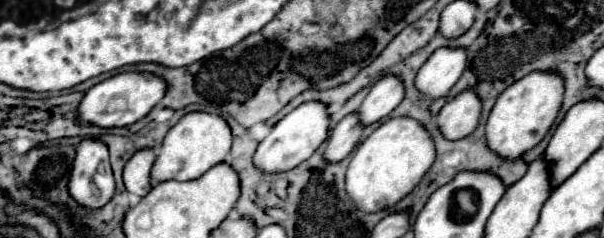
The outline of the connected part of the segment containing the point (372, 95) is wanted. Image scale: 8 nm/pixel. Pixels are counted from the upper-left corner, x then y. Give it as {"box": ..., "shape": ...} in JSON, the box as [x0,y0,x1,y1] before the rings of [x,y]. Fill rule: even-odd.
{"box":[356,76,404,126],"shape":[[[384,76],[380,78],[356,110],[358,122],[362,126],[374,124],[382,118],[386,118],[404,98],[404,84],[396,76]]]}

